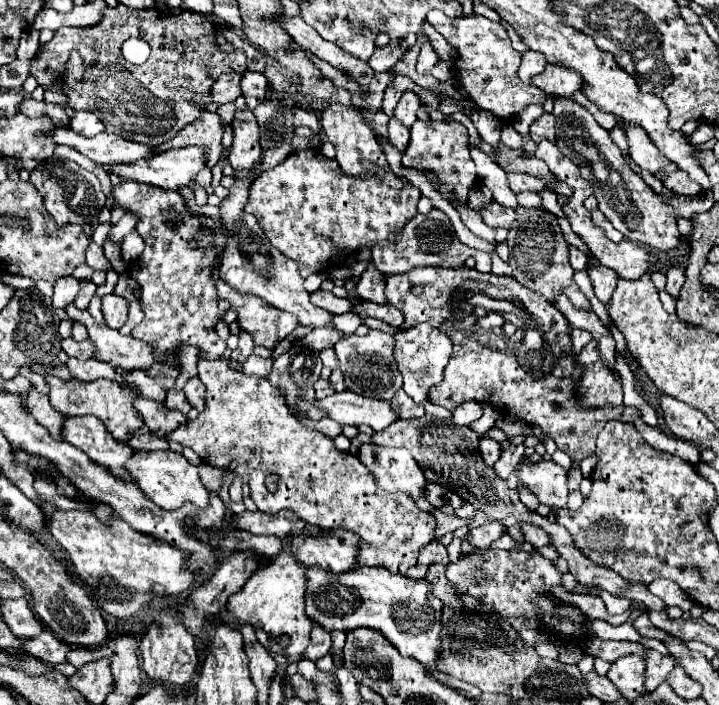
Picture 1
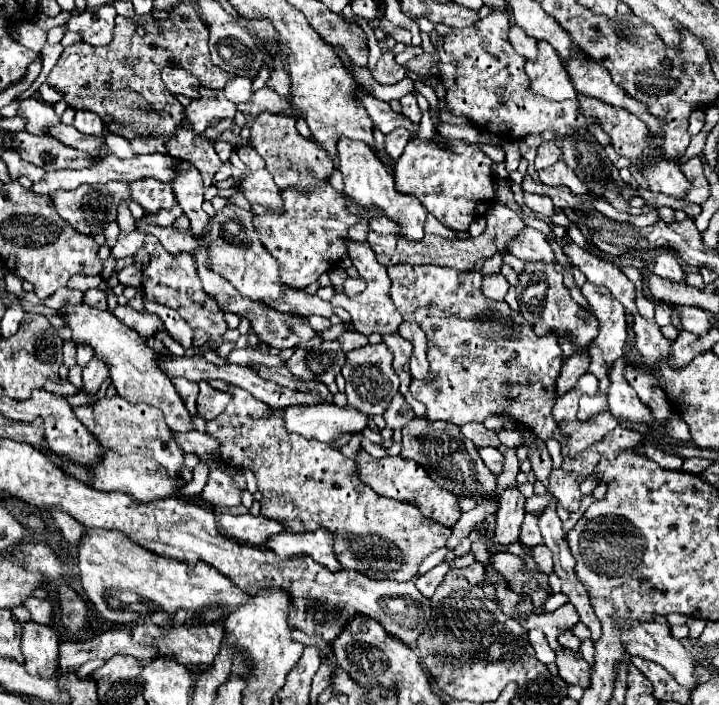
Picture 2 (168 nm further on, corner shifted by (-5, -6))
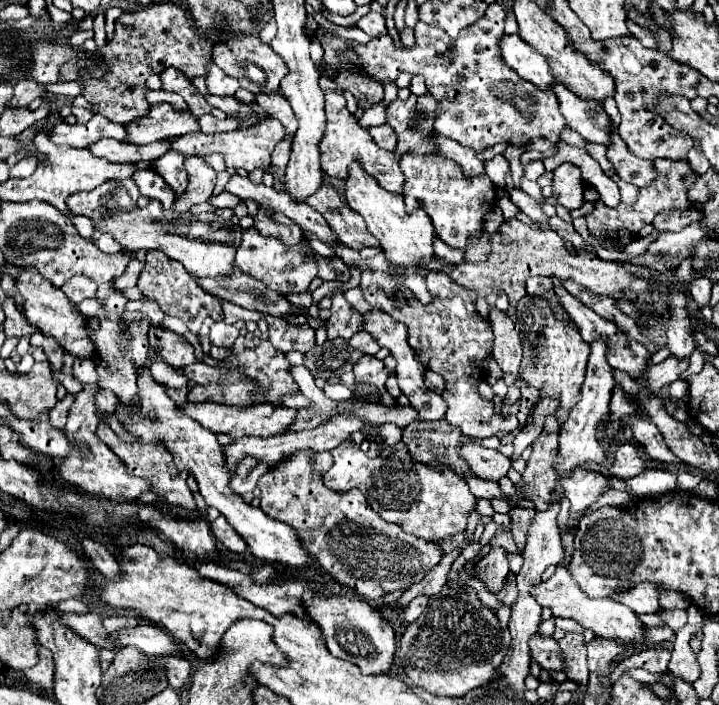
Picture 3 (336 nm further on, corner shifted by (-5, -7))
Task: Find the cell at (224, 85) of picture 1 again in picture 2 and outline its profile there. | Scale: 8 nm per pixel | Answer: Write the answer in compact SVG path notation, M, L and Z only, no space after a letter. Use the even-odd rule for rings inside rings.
M202 86L202 98L192 100L186 108L186 118L182 120L182 126L192 126L194 132L202 134L206 126L216 118L234 118L236 106L226 100L222 90L212 90Z

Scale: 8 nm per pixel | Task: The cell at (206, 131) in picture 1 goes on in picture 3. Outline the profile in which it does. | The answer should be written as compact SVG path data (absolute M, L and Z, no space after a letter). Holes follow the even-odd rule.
M190 155L184 165L188 171L188 187L174 203L174 209L180 213L186 213L192 205L206 201L216 185L216 171L204 161L204 157Z

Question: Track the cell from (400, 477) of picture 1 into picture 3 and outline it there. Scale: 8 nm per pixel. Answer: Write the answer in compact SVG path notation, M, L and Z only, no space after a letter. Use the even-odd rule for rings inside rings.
M348 439L330 453L334 463L324 473L324 485L334 491L348 491L354 487L360 489L370 507L374 507L382 519L402 525L406 533L426 541L442 541L448 535L466 531L468 513L476 505L476 497L470 493L466 481L460 475L454 475L454 471L414 463L406 449L394 451L388 457L372 459L360 449L360 445ZM436 469L442 469L442 473Z

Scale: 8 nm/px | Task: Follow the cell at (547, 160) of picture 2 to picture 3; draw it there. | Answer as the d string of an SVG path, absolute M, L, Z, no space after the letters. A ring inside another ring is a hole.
M538 159L538 161L528 163L528 165L526 165L526 169L524 169L524 175L526 175L530 181L536 181L542 173L544 173L544 163L542 163L540 159Z

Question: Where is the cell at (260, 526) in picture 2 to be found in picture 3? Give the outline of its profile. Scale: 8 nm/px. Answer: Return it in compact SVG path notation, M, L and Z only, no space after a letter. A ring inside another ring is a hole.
M218 517L216 521L212 521L210 523L210 529L212 529L212 533L214 533L214 537L222 543L222 545L226 545L232 553L244 553L246 551L246 541L234 531L234 527L230 527L230 523L226 521L226 517Z

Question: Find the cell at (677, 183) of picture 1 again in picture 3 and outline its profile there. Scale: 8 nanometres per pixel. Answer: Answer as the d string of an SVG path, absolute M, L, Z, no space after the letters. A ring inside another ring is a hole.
M612 135L612 145L608 147L608 159L616 167L620 179L626 183L634 183L636 187L648 187L656 179L654 163L646 163L642 159L634 159L622 137Z

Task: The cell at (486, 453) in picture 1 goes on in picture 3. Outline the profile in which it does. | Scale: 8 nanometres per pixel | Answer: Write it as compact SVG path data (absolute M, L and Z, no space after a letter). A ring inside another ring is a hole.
M462 441L458 453L462 455L462 459L466 459L470 463L470 469L484 479L492 479L492 481L500 481L502 477L506 477L508 469L512 467L512 461L508 457L504 457L502 453L498 453L496 449L486 449L482 445L474 445L470 441Z

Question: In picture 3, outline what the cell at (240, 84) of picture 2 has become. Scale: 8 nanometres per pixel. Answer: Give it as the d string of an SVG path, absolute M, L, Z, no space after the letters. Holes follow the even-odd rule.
M210 63L210 67L208 67L206 85L212 95L234 95L240 87L238 79L228 77L226 73L222 73L220 67L214 67L214 63Z

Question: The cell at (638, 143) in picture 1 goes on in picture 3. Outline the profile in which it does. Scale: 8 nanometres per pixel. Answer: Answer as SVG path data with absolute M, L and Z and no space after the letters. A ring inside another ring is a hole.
M562 83L554 85L554 93L558 95L562 115L570 129L578 131L590 143L602 143L610 147L614 125L600 101L582 99L576 93L572 93L568 87L564 87Z

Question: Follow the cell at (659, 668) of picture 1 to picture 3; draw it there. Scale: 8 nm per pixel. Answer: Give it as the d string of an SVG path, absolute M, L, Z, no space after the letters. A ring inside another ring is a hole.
M648 647L638 653L632 653L626 661L622 661L610 674L610 685L613 685L625 671L633 668L646 669L650 673L664 673L668 669L670 651L664 647Z

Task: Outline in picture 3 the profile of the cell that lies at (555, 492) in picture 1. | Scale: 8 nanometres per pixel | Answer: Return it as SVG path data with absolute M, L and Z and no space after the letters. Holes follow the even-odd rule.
M576 467L576 471L572 471L568 477L562 479L564 495L572 503L570 513L584 511L590 503L594 503L604 493L606 485L608 485L608 479L604 475L584 467Z

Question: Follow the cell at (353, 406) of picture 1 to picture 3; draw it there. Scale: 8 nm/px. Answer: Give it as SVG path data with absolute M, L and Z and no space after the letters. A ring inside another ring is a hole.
M186 403L184 413L190 415L194 421L198 421L202 427L214 431L214 433L226 433L234 439L242 437L242 435L254 435L254 437L274 437L274 435L282 435L288 431L290 425L294 425L298 411L290 409L290 407L274 407L270 403L260 403L260 405L248 405L248 407L230 407L230 405L222 405L222 403L200 403L200 405L192 405Z

